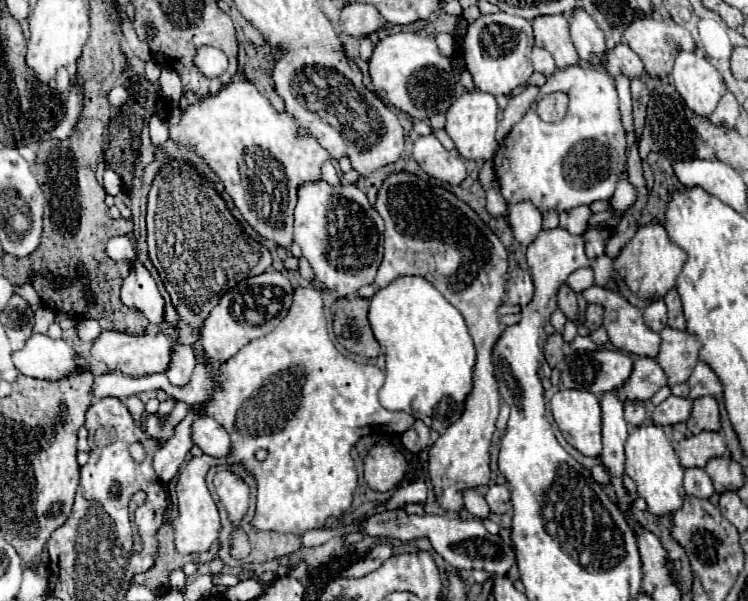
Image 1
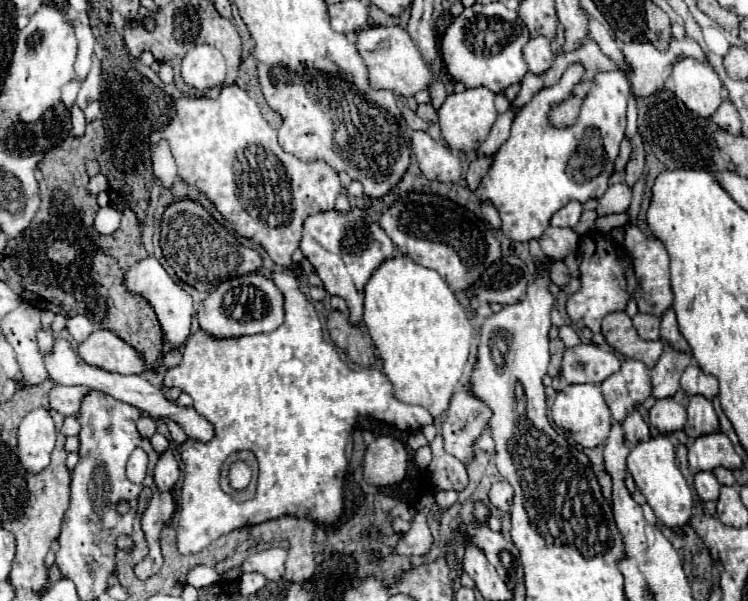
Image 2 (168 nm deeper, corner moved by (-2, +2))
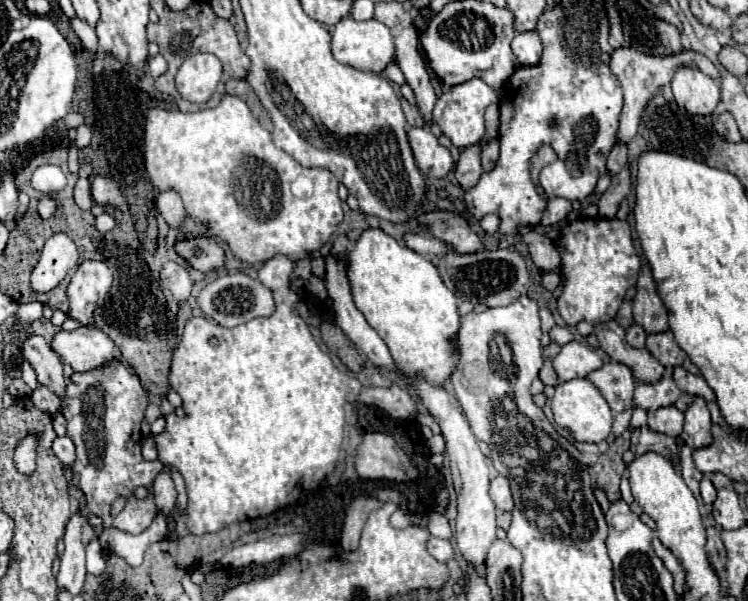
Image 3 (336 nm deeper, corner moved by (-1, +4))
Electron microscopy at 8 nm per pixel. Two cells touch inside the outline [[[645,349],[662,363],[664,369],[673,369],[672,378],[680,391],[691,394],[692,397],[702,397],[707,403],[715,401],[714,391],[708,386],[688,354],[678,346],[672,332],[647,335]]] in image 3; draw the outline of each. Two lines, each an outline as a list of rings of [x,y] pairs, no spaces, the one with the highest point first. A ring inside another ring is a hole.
[[[672,332],[647,335],[645,349],[662,363],[664,369],[681,366],[692,374],[701,375],[699,368],[693,364],[688,354],[678,346]]]
[[[676,366],[673,369],[672,378],[683,393],[691,394],[692,397],[702,397],[707,400],[707,403],[715,401],[714,391],[708,386],[702,375],[692,374],[684,367]]]

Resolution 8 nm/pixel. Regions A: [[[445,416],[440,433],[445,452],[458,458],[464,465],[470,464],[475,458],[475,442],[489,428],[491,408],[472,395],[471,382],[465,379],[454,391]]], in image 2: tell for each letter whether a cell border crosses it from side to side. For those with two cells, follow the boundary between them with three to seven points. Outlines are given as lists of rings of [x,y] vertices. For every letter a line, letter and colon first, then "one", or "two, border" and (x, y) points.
A: one

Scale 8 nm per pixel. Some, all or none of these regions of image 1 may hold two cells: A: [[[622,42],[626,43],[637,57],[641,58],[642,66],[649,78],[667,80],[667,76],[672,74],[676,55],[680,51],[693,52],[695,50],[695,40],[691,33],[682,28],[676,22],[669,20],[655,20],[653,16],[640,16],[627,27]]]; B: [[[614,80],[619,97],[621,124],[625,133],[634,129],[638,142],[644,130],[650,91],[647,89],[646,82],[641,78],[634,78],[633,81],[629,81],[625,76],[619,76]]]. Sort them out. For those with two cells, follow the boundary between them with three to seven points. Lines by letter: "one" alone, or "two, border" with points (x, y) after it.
A: one
B: two, border (630, 81), (629, 91), (634, 128)

